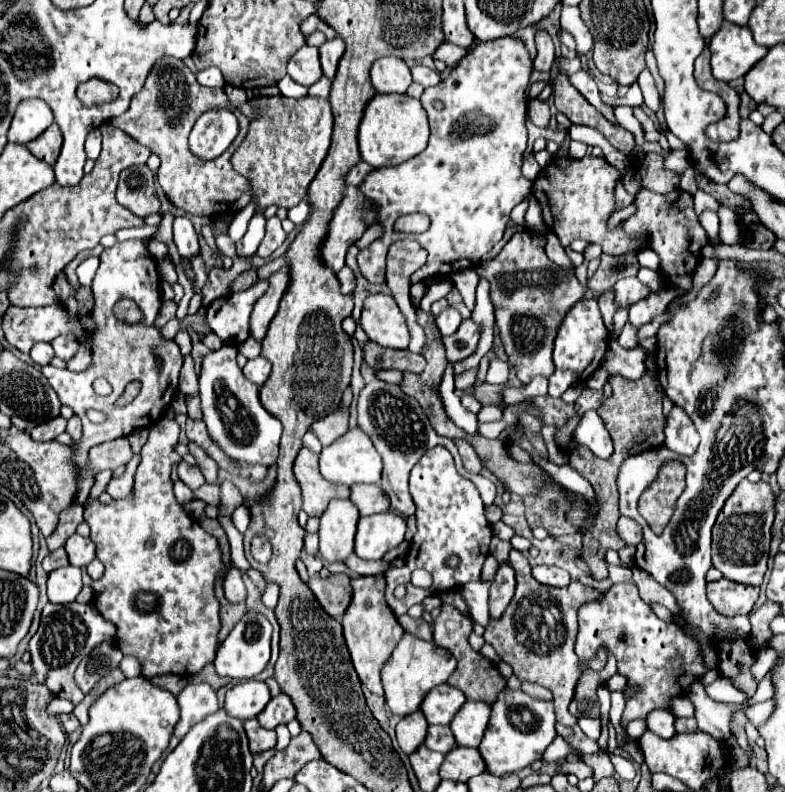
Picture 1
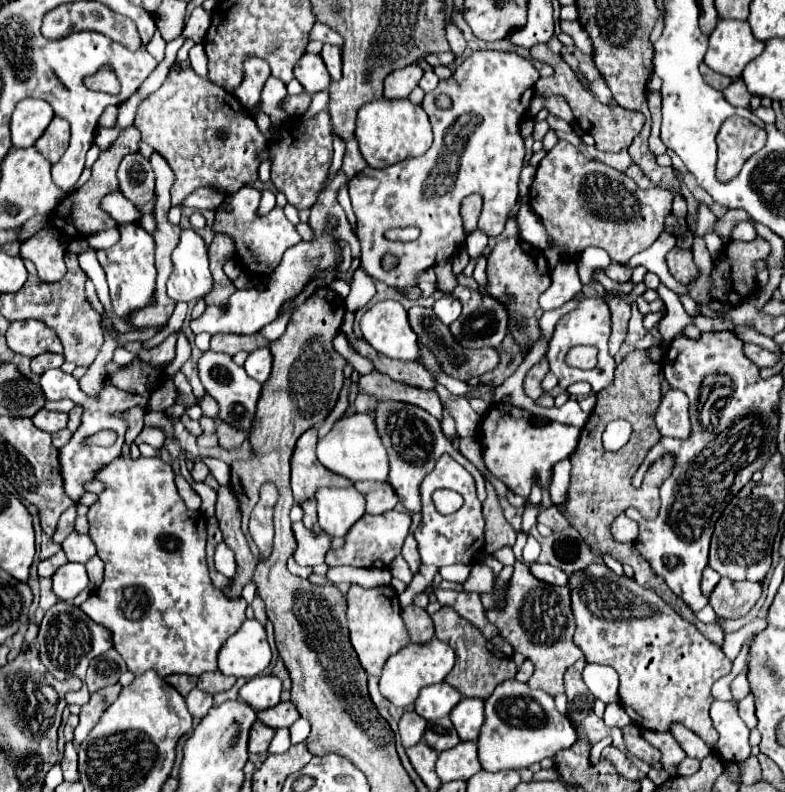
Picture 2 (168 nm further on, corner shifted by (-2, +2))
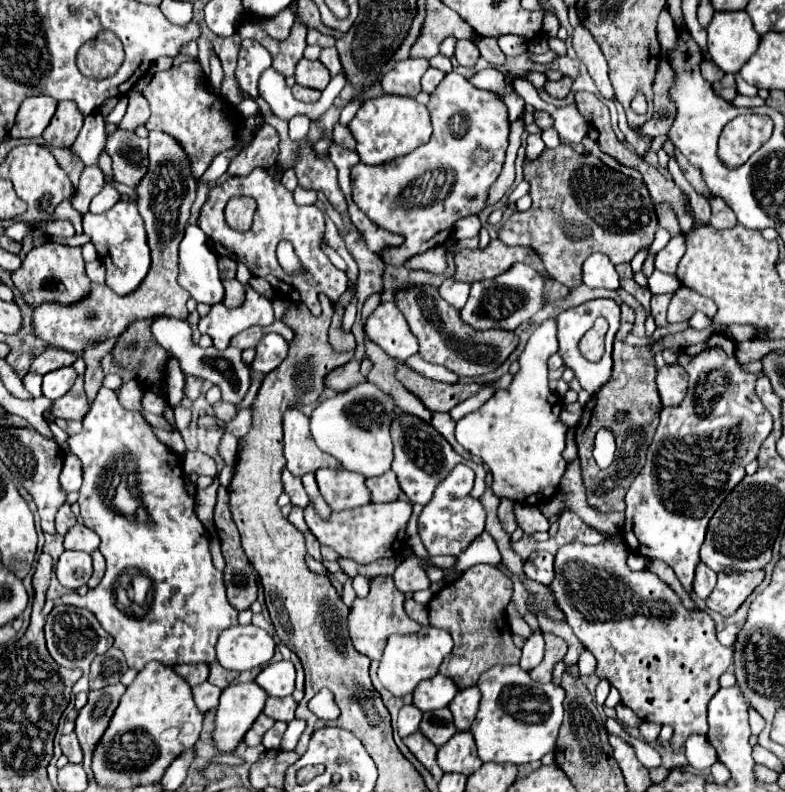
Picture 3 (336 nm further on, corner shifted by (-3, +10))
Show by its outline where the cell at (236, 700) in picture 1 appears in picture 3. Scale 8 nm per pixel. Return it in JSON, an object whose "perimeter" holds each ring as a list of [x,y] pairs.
{"perimeter":[[[282,659],[278,663],[268,663],[256,677],[256,683],[270,697],[284,697],[284,695],[292,695],[294,679],[296,679],[296,669],[292,661]]]}

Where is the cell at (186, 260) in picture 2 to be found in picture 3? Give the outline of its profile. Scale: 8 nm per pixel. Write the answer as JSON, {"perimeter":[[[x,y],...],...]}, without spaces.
{"perimeter":[[[188,225],[180,243],[180,285],[198,301],[216,305],[224,299],[224,285],[218,277],[218,255],[212,241],[198,229]]]}

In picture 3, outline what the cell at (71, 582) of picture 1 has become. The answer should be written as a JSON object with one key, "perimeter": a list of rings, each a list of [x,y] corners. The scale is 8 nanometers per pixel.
{"perimeter":[[[64,551],[56,563],[56,577],[68,589],[78,589],[92,575],[92,557],[84,551]]]}

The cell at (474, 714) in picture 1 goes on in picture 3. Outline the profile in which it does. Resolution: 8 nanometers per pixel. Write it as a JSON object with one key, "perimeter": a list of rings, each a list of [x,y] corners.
{"perimeter":[[[466,687],[460,689],[458,695],[450,701],[448,709],[454,715],[454,725],[458,731],[468,731],[476,713],[478,713],[478,703],[480,703],[480,691],[478,687]]]}

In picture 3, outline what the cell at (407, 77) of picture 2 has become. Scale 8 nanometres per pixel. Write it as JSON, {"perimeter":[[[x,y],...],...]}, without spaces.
{"perimeter":[[[404,59],[398,61],[382,79],[384,93],[392,95],[404,95],[404,97],[416,97],[420,89],[420,79],[428,69],[426,59]]]}

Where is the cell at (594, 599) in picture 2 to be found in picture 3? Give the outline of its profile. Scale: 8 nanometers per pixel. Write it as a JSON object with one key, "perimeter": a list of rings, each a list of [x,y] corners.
{"perimeter":[[[612,539],[598,545],[564,545],[564,549],[556,553],[554,581],[548,587],[574,635],[594,653],[598,661],[596,675],[614,685],[620,691],[622,703],[642,721],[672,725],[672,751],[678,753],[692,733],[706,735],[706,707],[712,693],[720,689],[718,677],[732,665],[732,649],[720,645],[716,639],[716,625],[706,611],[686,609],[680,597],[676,597],[676,593],[652,571],[630,571],[626,557],[628,545]]]}

